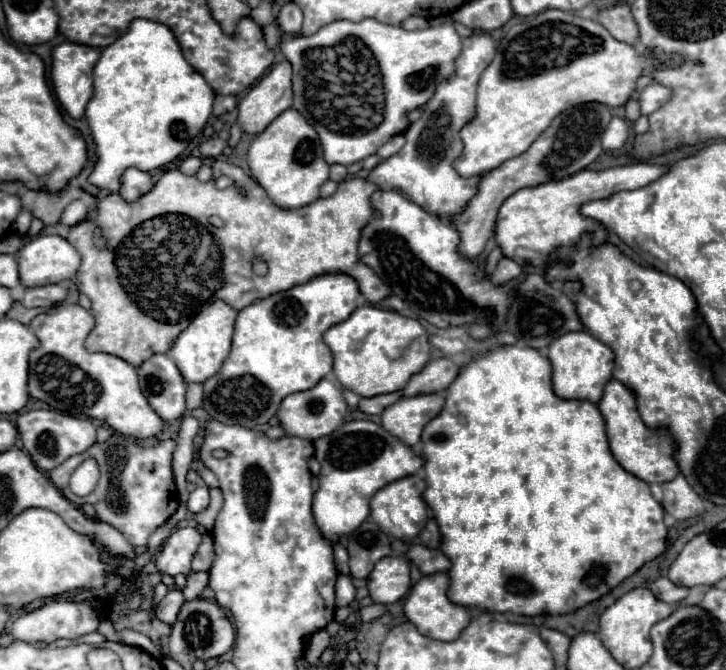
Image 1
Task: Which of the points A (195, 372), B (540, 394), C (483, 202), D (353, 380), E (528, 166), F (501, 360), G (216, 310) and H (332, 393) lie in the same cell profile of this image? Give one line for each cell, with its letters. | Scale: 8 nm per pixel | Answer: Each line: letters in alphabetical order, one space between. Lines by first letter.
A G
B F
C E
D
H

